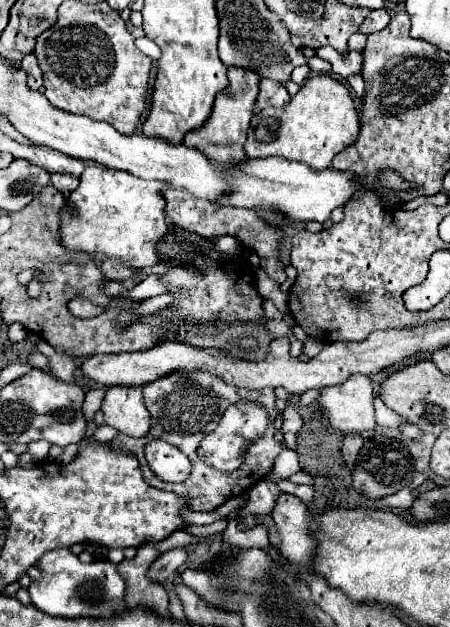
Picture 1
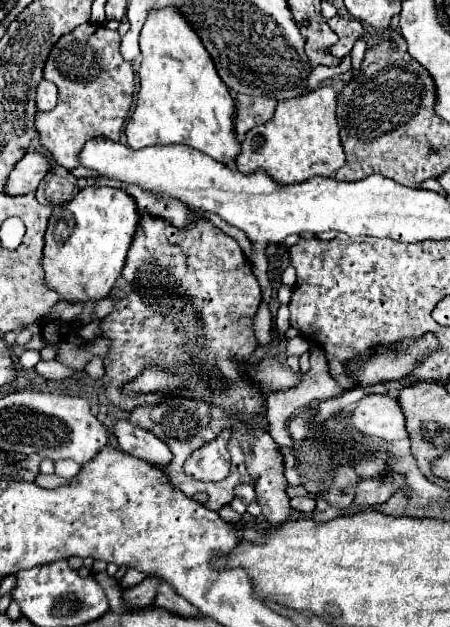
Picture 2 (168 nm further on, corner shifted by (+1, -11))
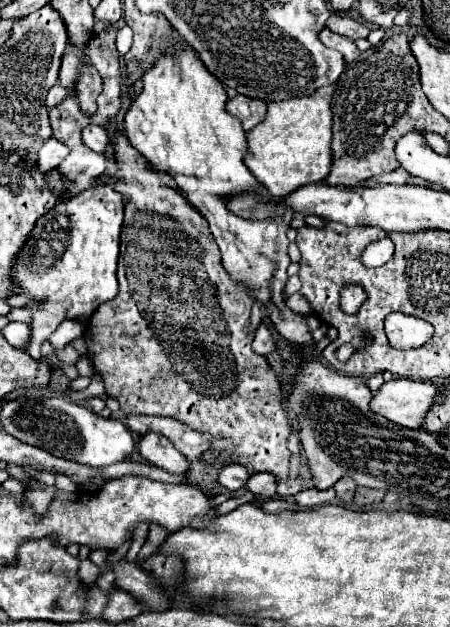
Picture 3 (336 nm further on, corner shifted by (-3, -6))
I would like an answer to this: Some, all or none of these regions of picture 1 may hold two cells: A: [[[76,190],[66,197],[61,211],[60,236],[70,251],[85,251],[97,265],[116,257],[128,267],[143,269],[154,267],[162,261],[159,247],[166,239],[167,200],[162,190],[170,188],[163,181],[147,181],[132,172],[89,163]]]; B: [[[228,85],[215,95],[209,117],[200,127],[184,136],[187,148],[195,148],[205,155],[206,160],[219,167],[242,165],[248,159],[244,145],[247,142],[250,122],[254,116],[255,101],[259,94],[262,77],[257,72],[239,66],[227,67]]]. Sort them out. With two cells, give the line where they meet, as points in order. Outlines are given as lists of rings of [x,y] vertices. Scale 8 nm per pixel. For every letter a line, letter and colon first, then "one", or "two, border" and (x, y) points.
A: one
B: one

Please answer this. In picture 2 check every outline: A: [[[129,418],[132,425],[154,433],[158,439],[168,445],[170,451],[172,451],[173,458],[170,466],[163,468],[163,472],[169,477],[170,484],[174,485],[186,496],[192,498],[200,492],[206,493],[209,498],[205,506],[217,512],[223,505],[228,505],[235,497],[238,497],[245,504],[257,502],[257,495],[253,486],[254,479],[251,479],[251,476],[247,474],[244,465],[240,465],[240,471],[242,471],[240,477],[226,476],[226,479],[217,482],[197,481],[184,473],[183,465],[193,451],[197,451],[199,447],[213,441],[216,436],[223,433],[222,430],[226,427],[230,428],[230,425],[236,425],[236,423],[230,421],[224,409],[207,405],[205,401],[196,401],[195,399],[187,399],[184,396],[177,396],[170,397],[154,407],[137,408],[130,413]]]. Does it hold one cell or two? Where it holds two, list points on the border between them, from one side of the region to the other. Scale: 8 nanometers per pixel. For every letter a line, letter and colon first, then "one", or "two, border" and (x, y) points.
A: two, border (252, 484), (247, 482), (239, 483), (233, 489), (235, 496)

